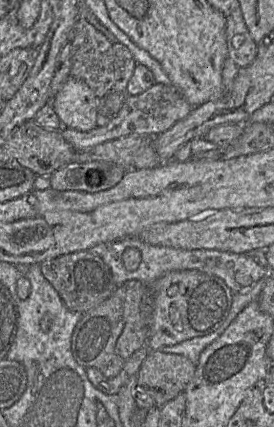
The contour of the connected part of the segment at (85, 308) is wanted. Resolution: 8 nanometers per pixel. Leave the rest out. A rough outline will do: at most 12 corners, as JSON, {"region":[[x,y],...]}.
{"region":[[88,250],[40,264],[65,306],[87,313],[116,290]]}

